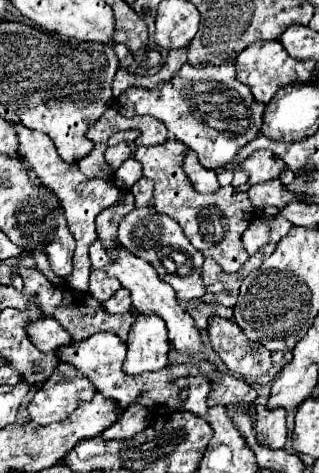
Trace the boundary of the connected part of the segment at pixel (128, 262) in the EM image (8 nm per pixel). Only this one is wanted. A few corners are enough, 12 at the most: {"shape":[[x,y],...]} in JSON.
{"shape":[[90,243],[94,269],[116,277],[140,313],[166,321],[170,343],[200,359],[200,331],[150,263]]}

